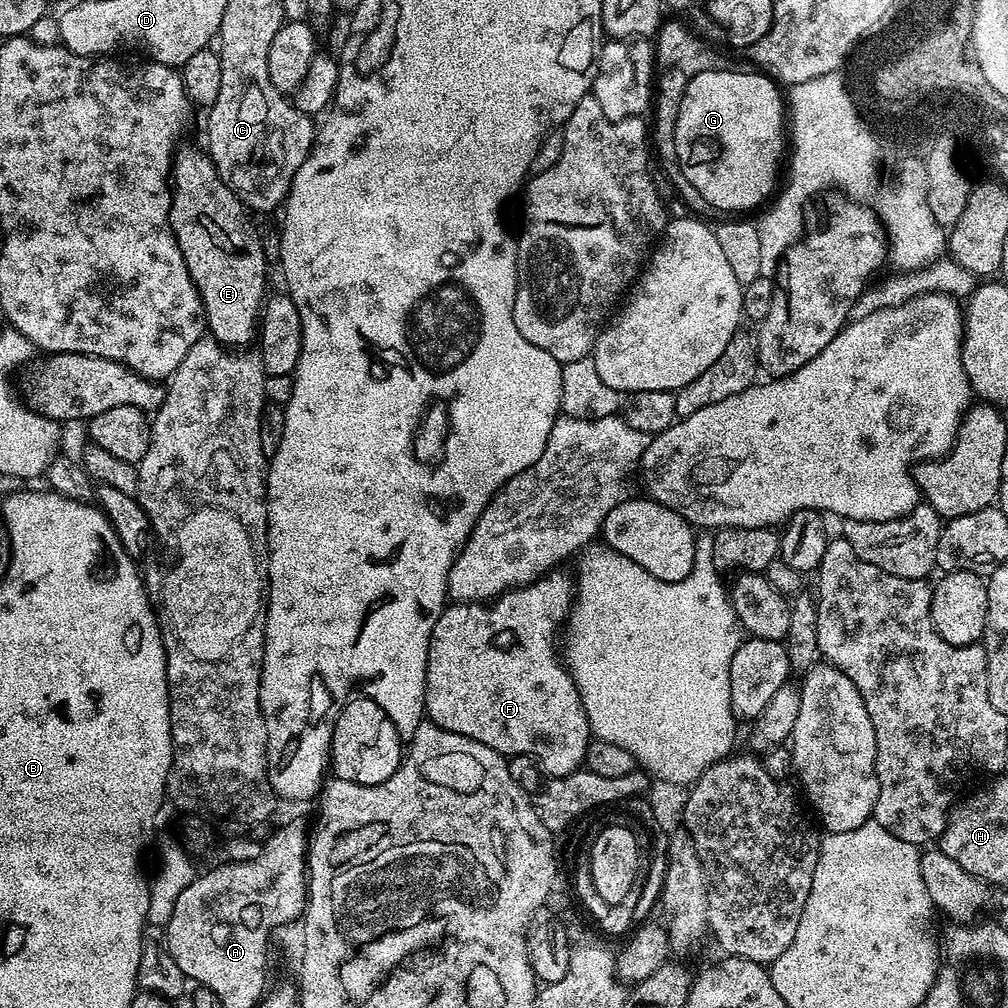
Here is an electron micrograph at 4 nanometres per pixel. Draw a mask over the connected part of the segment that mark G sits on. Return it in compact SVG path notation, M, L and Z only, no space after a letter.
M756 70L728 71L699 72L685 83L676 119L677 154L682 174L702 194L702 198L716 207L720 214L744 214L747 208L759 209L777 187L776 159L786 152L786 104L783 99L780 101L781 89L771 76Z

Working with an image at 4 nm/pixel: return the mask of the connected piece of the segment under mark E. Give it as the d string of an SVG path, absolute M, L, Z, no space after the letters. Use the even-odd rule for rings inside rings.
M196 146L181 147L177 151L170 173L170 189L172 205L168 211L168 220L172 224L172 233L186 262L190 278L200 295L207 331L211 339L220 344L233 350L243 349L251 345L248 343L251 340L253 343L257 335L258 321L266 299L264 248L260 245L260 236L256 233L255 226L248 221L248 216L244 213L247 212L246 205L220 177L212 176L207 156L201 154Z

